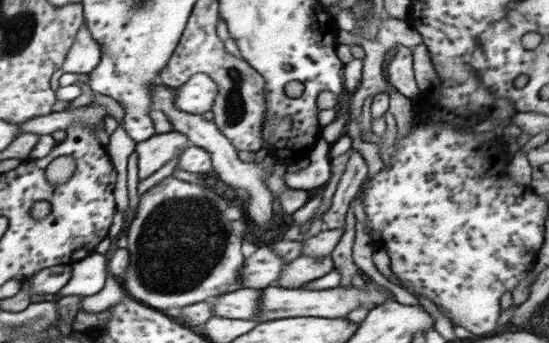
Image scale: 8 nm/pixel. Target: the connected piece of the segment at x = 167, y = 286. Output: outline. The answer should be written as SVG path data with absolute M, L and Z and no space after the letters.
M167 176L139 197L134 220L127 228L127 249L131 254L126 275L126 291L133 298L157 310L173 313L190 305L207 301L241 288L243 257L239 253L241 241L233 235L233 221L225 217L230 200L215 193L212 187L201 186Z

